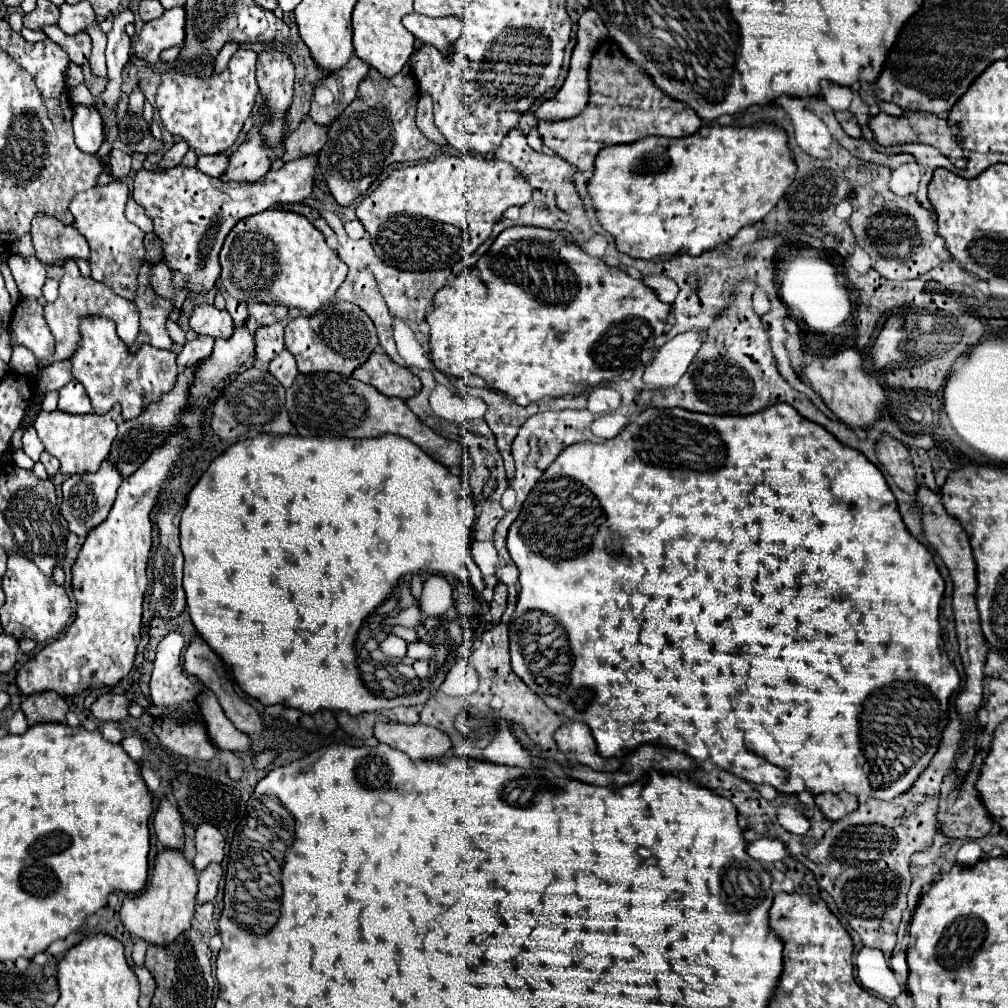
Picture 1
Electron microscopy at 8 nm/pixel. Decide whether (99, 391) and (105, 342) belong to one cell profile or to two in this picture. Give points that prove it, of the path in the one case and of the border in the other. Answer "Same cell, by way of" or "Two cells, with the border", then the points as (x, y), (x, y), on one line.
Same cell, by way of (110, 369)

